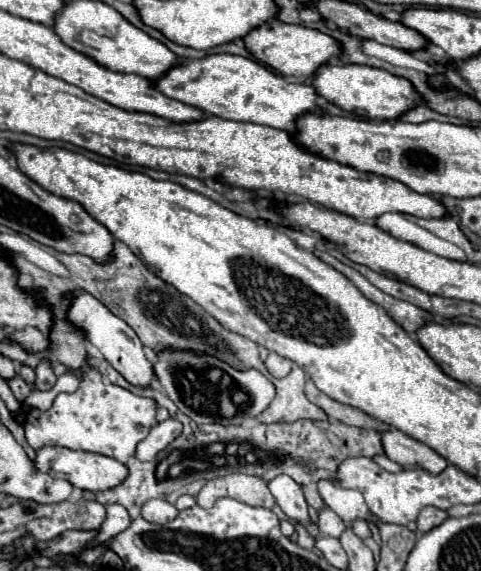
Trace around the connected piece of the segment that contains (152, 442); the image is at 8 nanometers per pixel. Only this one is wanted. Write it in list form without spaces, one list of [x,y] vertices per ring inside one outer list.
[[[167,419],[163,423],[157,423],[149,435],[137,445],[137,451],[135,451],[135,457],[139,461],[149,461],[149,459],[155,459],[177,435],[181,433],[181,423],[175,421],[175,419]]]

